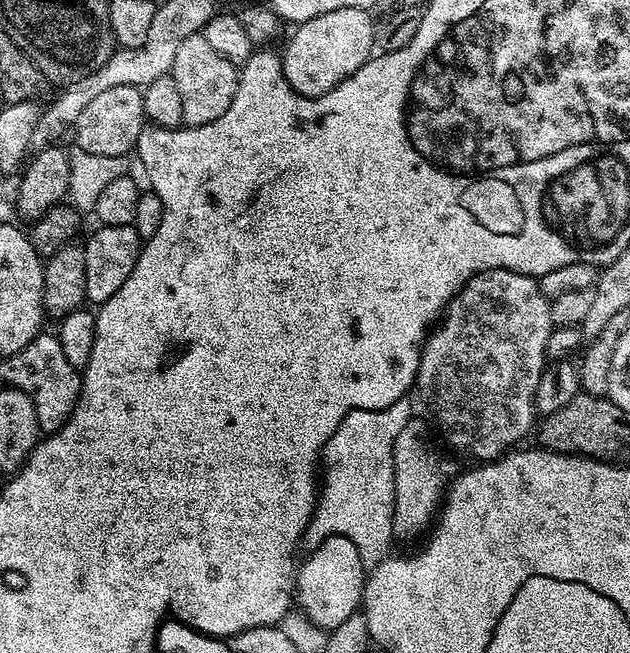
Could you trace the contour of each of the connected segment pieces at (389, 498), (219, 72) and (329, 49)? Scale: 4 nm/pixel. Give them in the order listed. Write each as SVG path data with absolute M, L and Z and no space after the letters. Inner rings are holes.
M405 398L385 408L359 408L342 418L338 430L324 443L322 487L318 492L312 520L304 531L303 547L316 548L331 536L368 536L376 524L391 525L394 518L394 442L413 419L411 399Z
M203 32L190 34L190 38L182 38L174 54L171 75L177 83L179 97L182 98L184 124L188 126L209 124L222 118L230 102L234 102L234 94L238 90L238 78L240 77L237 65L226 62L222 54L217 54L206 43Z
M363 8L330 10L330 14L318 14L310 22L295 25L296 33L282 51L282 74L293 90L303 96L321 96L357 72L374 52L377 25L374 20L372 24L372 15Z

